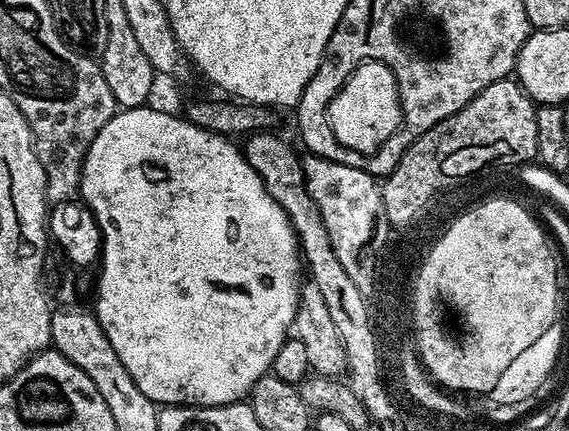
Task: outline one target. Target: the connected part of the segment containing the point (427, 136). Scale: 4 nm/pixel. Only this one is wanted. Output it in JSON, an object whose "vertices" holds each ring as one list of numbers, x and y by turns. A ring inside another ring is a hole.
{"vertices":[[517,80,497,81,476,99,472,99,456,115,448,115,436,127,424,131,406,149,398,165,381,182,380,192,384,211,389,211,395,222,406,221,415,209,426,201,427,194,440,183,447,183,455,174,474,169,491,158,498,162,511,157,514,163,530,163,537,158,536,105]]}

